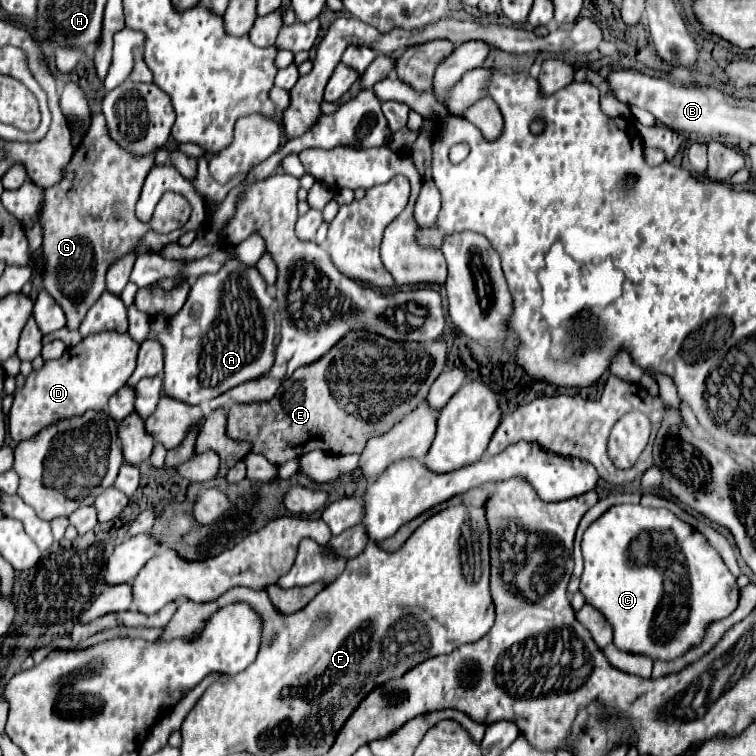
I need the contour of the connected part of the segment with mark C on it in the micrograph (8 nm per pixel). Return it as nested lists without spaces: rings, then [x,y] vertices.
[[[614,505],[598,517],[582,539],[584,573],[580,591],[586,603],[600,609],[614,627],[614,643],[622,651],[644,653],[656,659],[674,659],[698,645],[710,621],[730,615],[738,605],[736,577],[730,573],[720,553],[708,539],[676,517],[668,509],[650,509],[642,505]]]

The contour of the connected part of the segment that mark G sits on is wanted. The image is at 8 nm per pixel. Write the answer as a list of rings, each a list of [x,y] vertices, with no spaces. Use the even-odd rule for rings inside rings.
[[[102,113],[92,117],[92,125],[76,147],[72,161],[64,169],[64,181],[44,189],[42,225],[44,225],[44,289],[60,303],[66,313],[66,327],[78,329],[88,309],[104,293],[104,277],[114,261],[126,253],[138,253],[148,231],[138,221],[134,207],[138,203],[144,179],[154,167],[154,155],[132,155],[116,145]],[[82,209],[92,209],[84,219]]]

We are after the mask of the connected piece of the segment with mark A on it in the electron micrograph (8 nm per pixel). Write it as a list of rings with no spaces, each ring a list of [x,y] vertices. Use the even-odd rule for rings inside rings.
[[[232,255],[218,273],[200,275],[180,313],[170,319],[168,329],[154,335],[164,345],[164,393],[188,405],[200,405],[252,377],[264,375],[274,361],[276,321],[272,303],[274,299],[266,293],[266,281],[260,277],[258,269],[240,263]]]

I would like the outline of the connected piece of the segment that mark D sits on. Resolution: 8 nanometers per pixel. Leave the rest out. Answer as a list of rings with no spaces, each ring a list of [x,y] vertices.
[[[104,331],[82,339],[76,347],[68,347],[60,359],[46,361],[40,371],[32,371],[26,385],[14,393],[14,403],[8,415],[8,431],[12,439],[16,443],[30,439],[54,421],[80,415],[88,409],[102,411],[108,405],[108,399],[134,373],[138,349],[140,343],[128,333]]]

